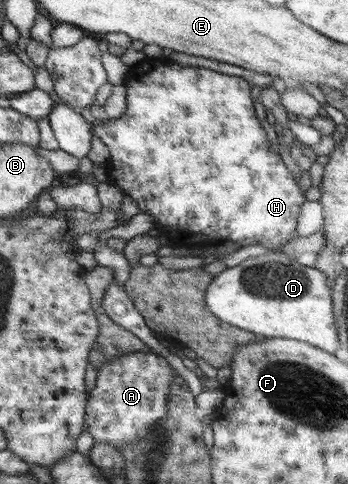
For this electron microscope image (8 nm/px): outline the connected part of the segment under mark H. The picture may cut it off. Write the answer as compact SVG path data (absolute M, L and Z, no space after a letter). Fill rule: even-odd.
M146 57L141 61L128 66L123 85L126 87L127 108L125 114L116 120L107 120L105 123L94 125L93 135L98 137L110 150L110 159L106 163L109 181L126 194L130 195L136 203L140 212L152 216L154 226L166 228L169 234L201 234L206 238L212 238L215 243L232 240L239 242L241 246L262 244L270 254L281 252L278 246L288 243L296 236L298 227L298 213L302 209L302 203L306 201L306 194L300 191L298 184L294 182L292 174L270 148L270 142L262 130L262 124L258 122L254 114L254 100L250 96L250 83L238 76L230 76L203 67L181 66L160 58Z

